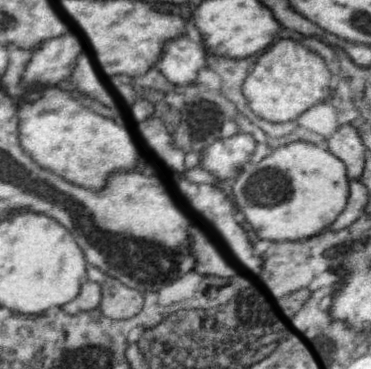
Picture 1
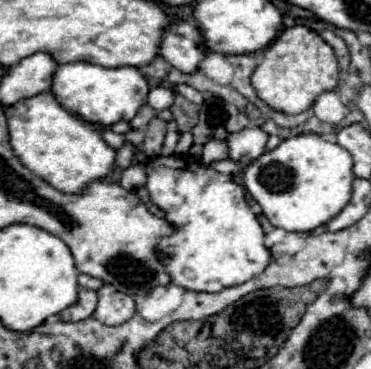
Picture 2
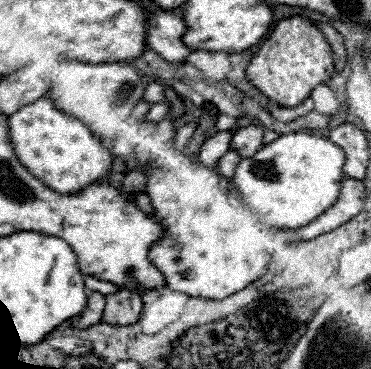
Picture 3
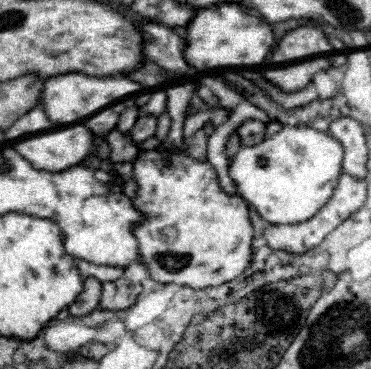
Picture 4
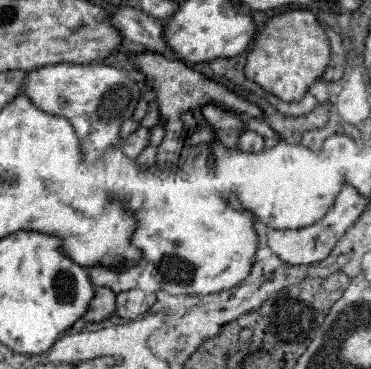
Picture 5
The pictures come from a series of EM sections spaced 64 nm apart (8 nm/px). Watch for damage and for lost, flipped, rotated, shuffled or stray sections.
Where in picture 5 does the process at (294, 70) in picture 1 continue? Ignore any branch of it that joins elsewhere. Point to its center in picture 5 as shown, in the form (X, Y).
(291, 53)

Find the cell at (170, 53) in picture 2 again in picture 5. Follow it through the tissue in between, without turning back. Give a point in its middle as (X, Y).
(137, 26)

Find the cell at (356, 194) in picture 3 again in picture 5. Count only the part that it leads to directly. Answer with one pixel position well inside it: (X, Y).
(310, 245)

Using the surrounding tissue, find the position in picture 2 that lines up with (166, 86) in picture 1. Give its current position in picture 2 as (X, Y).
(178, 77)

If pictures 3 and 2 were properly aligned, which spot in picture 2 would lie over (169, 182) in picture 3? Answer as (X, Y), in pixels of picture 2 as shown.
(163, 180)

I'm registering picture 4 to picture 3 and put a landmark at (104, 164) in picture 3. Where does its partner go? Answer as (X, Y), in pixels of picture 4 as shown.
(96, 147)

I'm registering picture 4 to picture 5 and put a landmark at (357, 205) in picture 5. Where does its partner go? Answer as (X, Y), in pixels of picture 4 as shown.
(348, 197)

